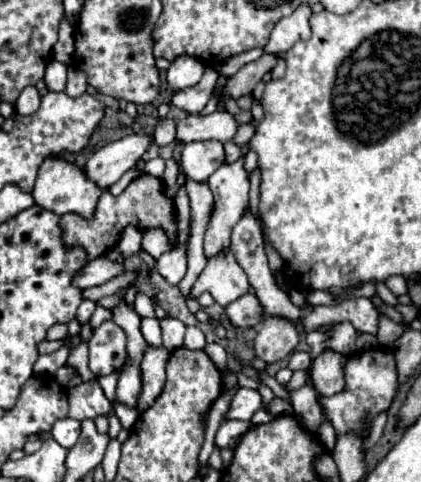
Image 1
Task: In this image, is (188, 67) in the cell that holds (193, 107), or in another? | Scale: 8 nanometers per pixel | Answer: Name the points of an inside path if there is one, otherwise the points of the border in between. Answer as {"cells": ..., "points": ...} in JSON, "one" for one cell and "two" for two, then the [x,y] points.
{"cells":"two","points":[[174,92],[178,92],[179,90],[190,88],[191,86],[198,84],[201,81],[201,78],[204,76],[204,73],[206,72],[207,68]]}

